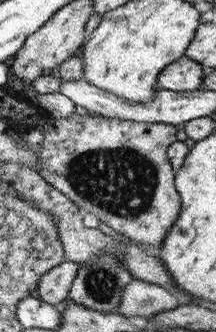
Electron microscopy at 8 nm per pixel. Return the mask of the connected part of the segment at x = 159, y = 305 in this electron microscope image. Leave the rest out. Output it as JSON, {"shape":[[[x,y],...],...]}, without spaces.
{"shape":[[[132,280],[123,289],[118,312],[124,316],[153,316],[163,310],[172,310],[183,303],[162,286],[145,281]]]}

